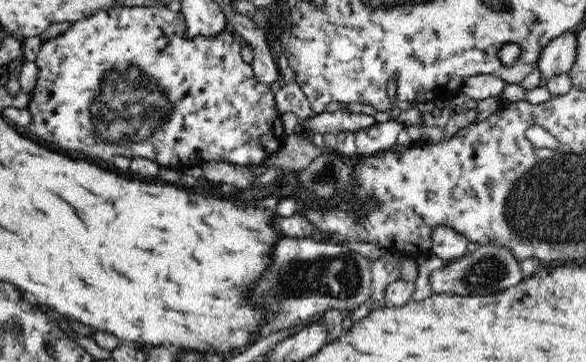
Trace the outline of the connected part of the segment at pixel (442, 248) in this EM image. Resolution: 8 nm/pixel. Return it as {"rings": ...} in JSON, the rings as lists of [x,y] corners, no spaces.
{"rings":[[[436,226],[432,230],[431,252],[438,258],[446,261],[454,261],[465,257],[466,247],[469,243],[466,236],[462,236],[450,226]]]}

